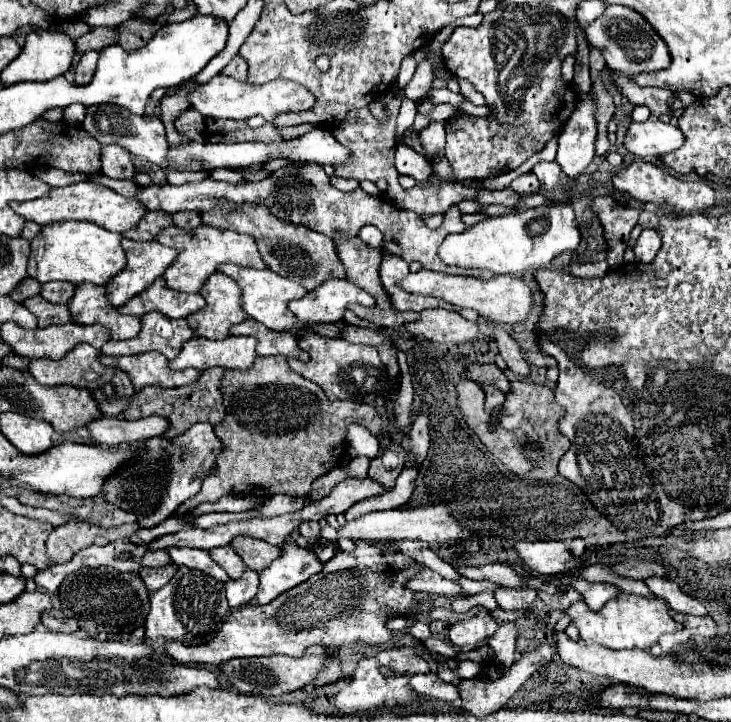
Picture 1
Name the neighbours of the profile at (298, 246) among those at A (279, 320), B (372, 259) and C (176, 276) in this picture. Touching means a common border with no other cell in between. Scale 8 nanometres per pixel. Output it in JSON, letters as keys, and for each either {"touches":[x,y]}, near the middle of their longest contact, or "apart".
{"A":{"touches":[289,278]},"B":{"touches":[340,259]},"C":{"touches":[241,233]}}

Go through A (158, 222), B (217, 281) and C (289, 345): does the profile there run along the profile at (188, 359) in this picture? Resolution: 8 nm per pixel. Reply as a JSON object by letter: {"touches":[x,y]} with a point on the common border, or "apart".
{"A":"apart","B":{"touches":[213,339]},"C":{"touches":[253,337]}}

